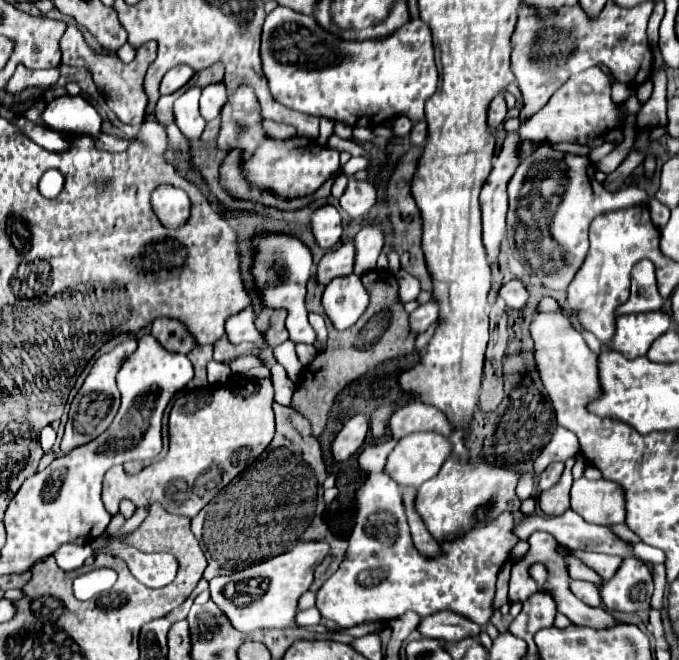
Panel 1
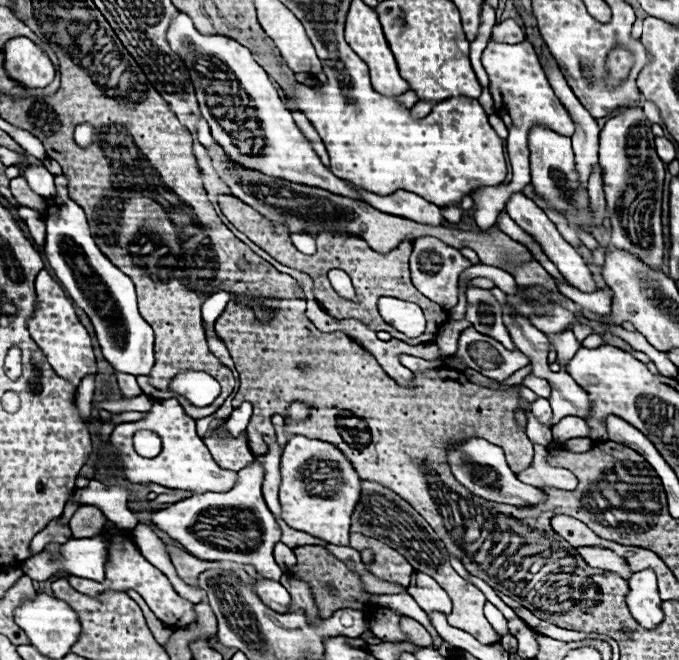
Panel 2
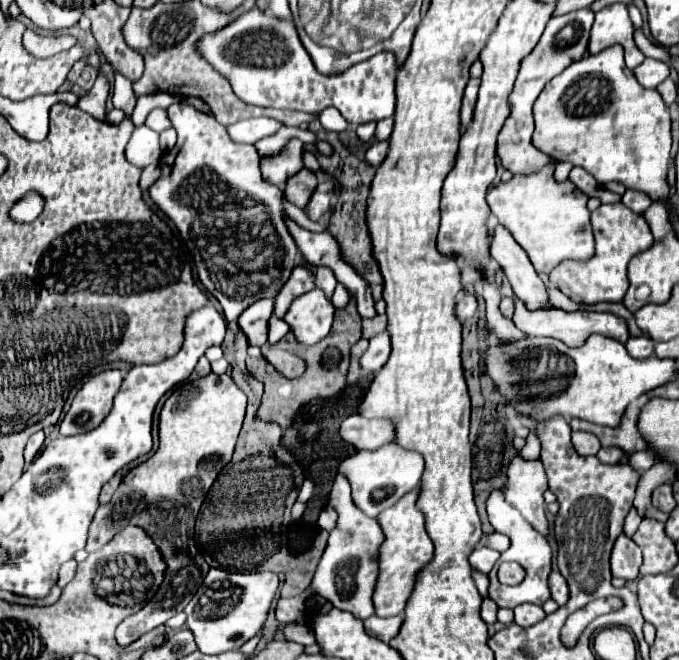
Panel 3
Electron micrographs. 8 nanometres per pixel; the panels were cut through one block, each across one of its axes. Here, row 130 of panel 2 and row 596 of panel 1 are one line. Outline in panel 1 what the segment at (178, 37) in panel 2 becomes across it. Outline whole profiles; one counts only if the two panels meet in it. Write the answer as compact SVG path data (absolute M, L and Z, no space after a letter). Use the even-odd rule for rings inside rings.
M298 542L290 552L248 566L230 576L218 576L210 580L212 600L226 612L226 616L230 616L230 622L240 632L292 624L298 612L298 598L308 592L310 584L314 582L314 570L326 558L329 550L326 542Z

